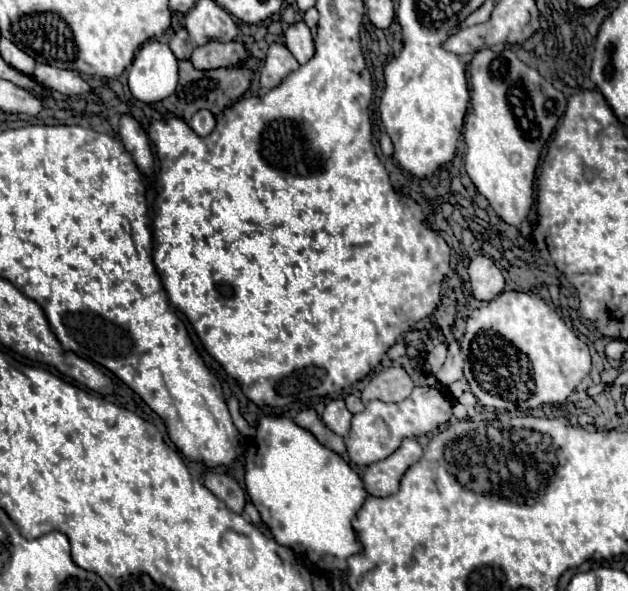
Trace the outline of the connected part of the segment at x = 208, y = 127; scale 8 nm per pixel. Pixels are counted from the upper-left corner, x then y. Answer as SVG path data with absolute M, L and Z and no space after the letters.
M208 109L198 111L198 113L192 117L192 121L190 121L190 127L192 127L192 129L196 131L196 135L200 135L200 137L210 135L214 125L216 125L216 119L214 119L214 115L212 115Z

